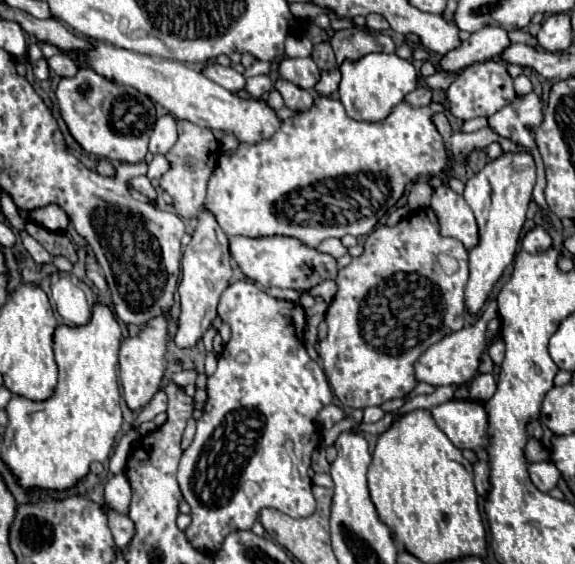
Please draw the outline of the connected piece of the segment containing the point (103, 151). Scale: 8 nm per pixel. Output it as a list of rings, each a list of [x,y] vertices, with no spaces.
[[[78,69],[70,79],[62,79],[56,89],[60,113],[84,151],[120,163],[140,163],[148,153],[148,139],[156,123],[154,103],[134,87],[116,85],[90,69]]]

